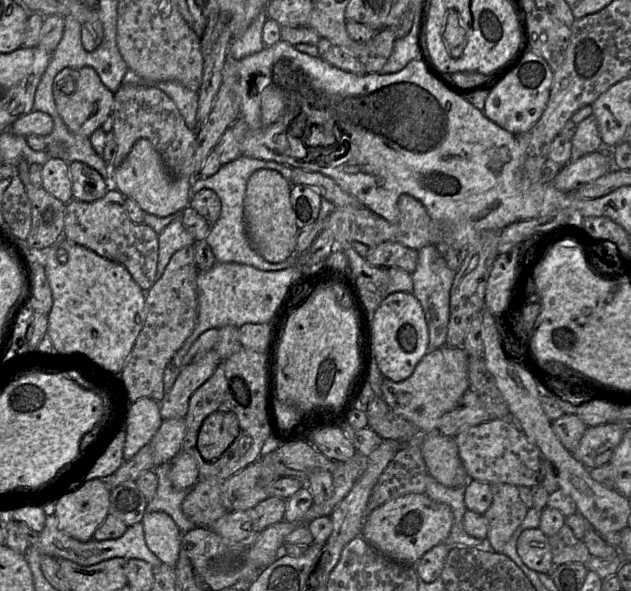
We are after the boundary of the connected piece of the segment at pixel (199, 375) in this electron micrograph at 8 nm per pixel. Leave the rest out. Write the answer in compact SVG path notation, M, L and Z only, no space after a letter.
M211 349L196 362L184 366L171 390L164 395L160 402L160 414L162 419L169 420L185 418L192 394L212 376L221 362L221 358L217 352L214 349Z

